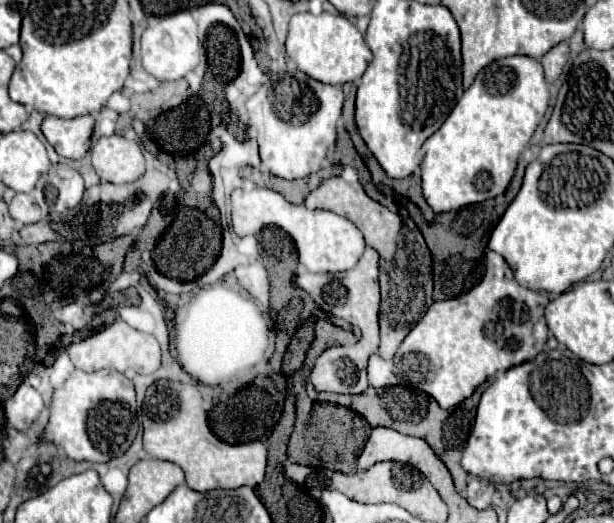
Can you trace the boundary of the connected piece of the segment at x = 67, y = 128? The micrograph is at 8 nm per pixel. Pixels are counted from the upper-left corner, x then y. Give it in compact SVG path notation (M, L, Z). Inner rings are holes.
M47 115L43 119L41 131L61 157L83 159L91 147L93 125L95 119L91 115L83 115L75 119L59 119Z

